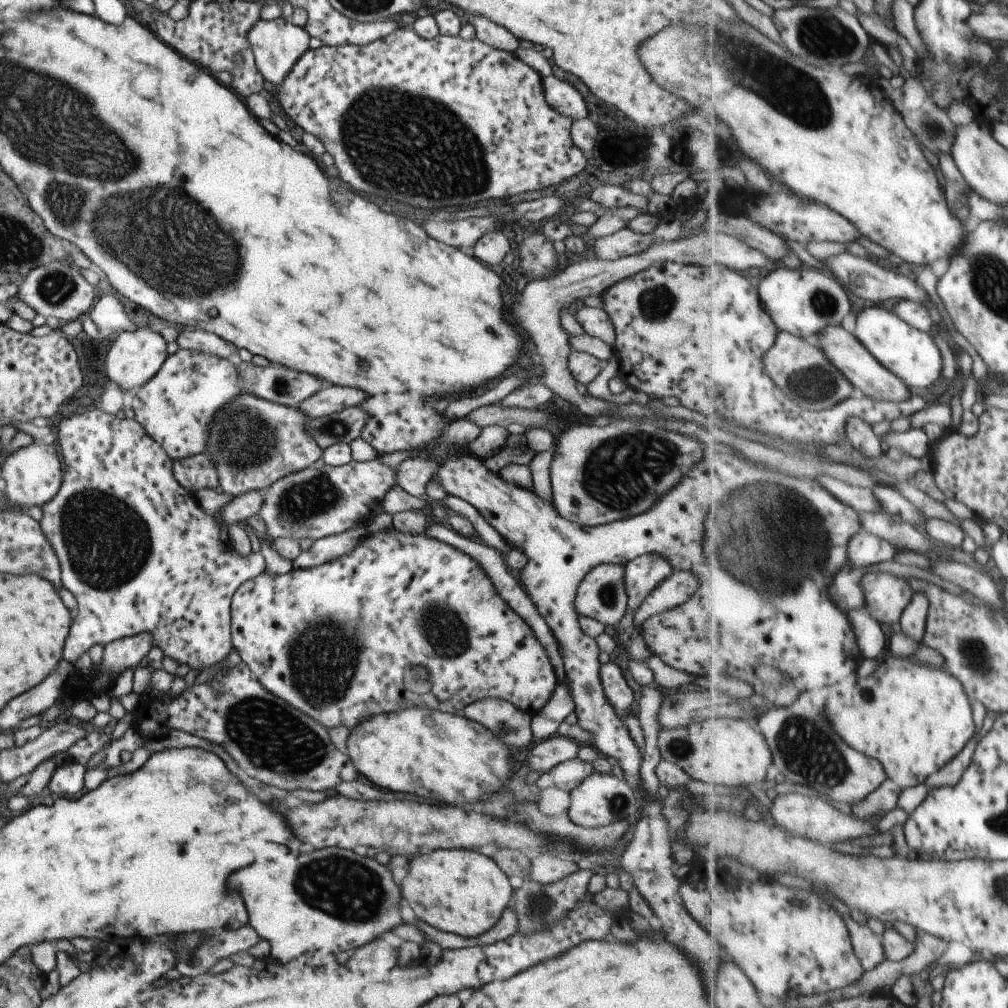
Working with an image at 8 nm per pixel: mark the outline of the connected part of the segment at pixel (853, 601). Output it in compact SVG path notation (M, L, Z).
M842 569L832 578L828 594L832 602L843 612L863 608L866 597L862 590L862 579L868 570Z

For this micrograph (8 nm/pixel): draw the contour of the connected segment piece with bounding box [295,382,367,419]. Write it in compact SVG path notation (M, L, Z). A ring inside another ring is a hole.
M324 382L320 390L317 390L307 400L299 402L295 408L301 410L305 414L305 418L315 419L357 406L365 398L367 398L367 394L363 390L333 386L329 382Z

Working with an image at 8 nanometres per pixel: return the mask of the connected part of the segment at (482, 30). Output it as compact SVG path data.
M463 10L456 11L463 17L465 22L473 26L473 29L476 31L476 39L479 42L509 53L513 53L513 50L519 46L519 41L508 30L505 30L505 28L497 24L491 24L489 20L481 18L481 16L477 18L477 16L469 16Z

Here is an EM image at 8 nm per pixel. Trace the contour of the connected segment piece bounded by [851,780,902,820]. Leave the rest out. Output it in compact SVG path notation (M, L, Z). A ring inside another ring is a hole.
M886 780L883 786L872 792L862 803L853 805L853 814L859 819L869 819L875 814L885 814L898 807L902 789L894 780Z

